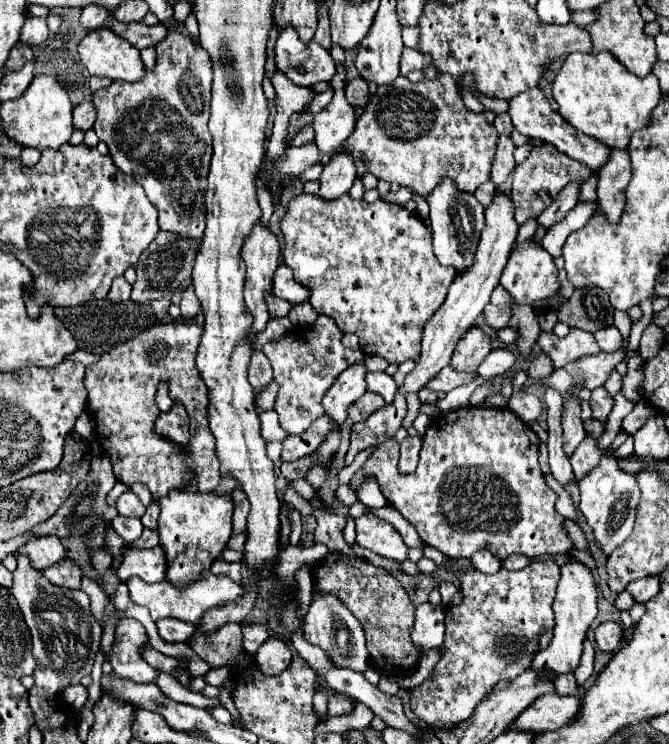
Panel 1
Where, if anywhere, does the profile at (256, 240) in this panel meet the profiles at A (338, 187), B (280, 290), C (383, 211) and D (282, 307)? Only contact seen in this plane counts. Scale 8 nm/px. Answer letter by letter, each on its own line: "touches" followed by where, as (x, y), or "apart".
A: apart
B: touches (273, 274)
C: touches (281, 252)
D: touches (265, 303)

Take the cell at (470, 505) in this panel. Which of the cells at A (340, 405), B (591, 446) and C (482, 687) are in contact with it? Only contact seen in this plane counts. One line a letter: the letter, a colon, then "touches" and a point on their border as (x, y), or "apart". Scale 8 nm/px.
A: apart
B: apart
C: touches (458, 557)

